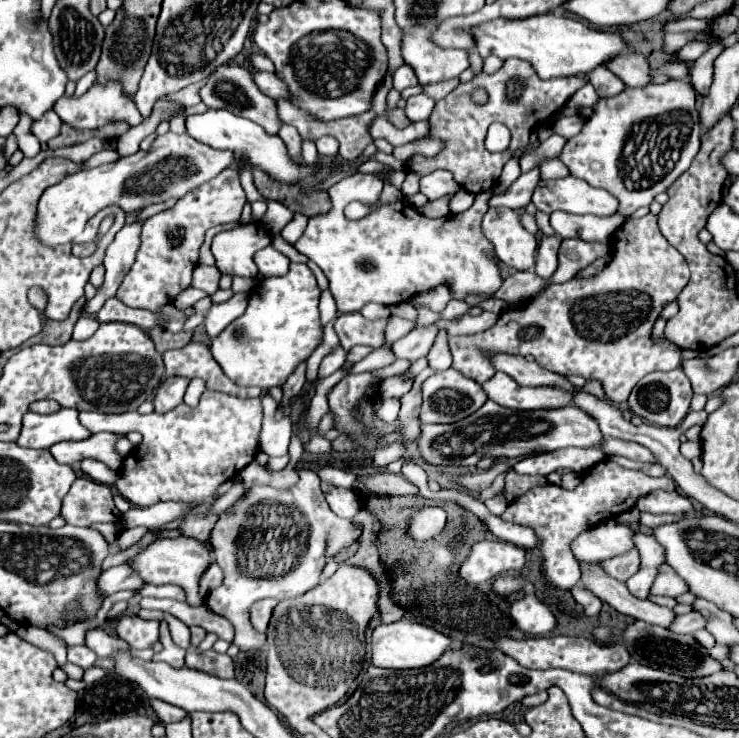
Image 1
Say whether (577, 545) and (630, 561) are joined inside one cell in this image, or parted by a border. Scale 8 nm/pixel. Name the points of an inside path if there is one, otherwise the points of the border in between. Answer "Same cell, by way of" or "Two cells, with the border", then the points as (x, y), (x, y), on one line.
Two cells, with the border (597, 564), (598, 561), (607, 558), (612, 558), (613, 556), (618, 556), (618, 553), (628, 552), (628, 549), (633, 549), (635, 547)

